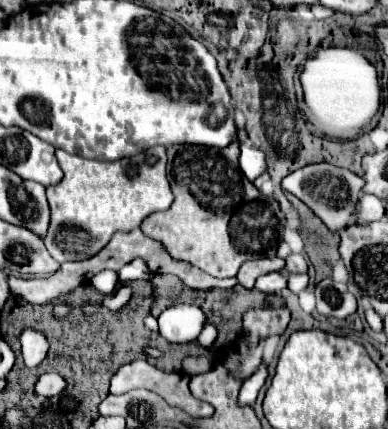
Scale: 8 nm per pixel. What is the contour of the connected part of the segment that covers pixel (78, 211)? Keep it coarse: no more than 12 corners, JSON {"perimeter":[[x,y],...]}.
{"perimeter":[[164,146],[114,162],[64,150],[44,244],[60,264],[172,204]]}

